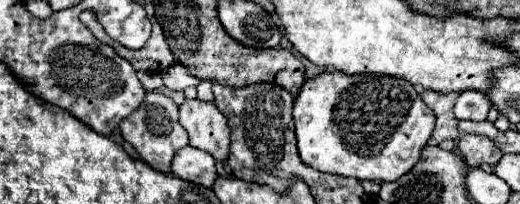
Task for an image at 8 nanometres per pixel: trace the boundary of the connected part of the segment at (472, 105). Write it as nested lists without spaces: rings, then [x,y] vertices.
[[[462,91],[454,105],[456,119],[468,119],[468,121],[486,121],[490,111],[490,101],[484,93],[478,91]]]

